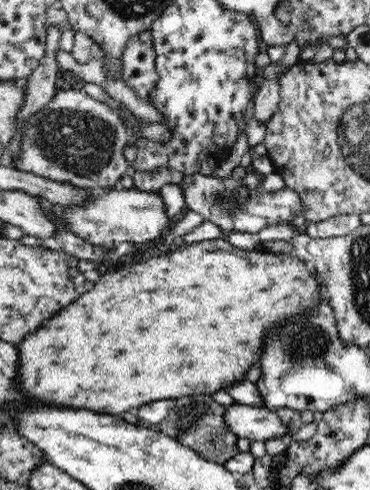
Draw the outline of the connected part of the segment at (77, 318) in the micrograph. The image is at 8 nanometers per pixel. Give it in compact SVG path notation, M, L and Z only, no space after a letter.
M202 240L196 244L185 245L182 248L172 250L161 256L144 258L132 264L119 265L117 269L103 269L100 279L92 289L82 292L74 302L62 309L52 321L49 321L36 333L28 334L20 344L16 345L20 353L20 381L24 393L30 397L36 397L38 401L48 401L54 405L65 405L76 408L85 407L86 410L105 412L106 414L119 415L122 412L135 412L140 406L164 398L182 398L190 394L212 394L216 390L232 388L242 382L244 372L256 364L258 350L262 346L264 336L270 332L270 328L276 328L280 320L296 318L298 314L314 312L312 306L318 302L322 304L322 288L316 271L310 271L310 267L302 259L294 255L286 255L277 252L262 252L253 250L239 250L226 240Z

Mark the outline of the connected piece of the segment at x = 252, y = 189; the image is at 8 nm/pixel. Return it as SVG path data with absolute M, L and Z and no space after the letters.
M254 172L248 174L240 180L234 180L234 175L228 178L219 178L216 174L190 174L184 175L184 180L180 182L180 187L185 188L184 202L190 211L194 211L204 220L210 221L221 230L235 232L250 232L256 234L266 226L276 226L280 222L288 222L298 215L303 217L307 213L307 208L303 204L301 194L294 194L288 187L274 192L258 192L260 180L265 176Z

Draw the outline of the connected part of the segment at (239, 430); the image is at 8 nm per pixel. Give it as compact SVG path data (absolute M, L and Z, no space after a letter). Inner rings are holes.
M230 404L225 408L225 424L237 438L265 442L269 438L280 437L288 440L293 434L288 432L288 425L282 423L275 411L266 407Z

